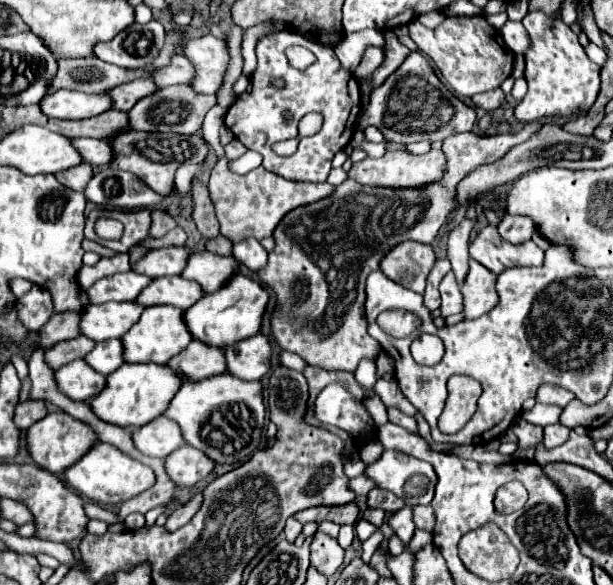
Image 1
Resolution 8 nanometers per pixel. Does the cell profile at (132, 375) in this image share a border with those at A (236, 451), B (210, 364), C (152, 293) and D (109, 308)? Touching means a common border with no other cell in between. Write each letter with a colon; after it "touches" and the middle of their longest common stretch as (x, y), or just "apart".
A: touches (171, 398)
B: touches (174, 372)
C: apart
D: apart

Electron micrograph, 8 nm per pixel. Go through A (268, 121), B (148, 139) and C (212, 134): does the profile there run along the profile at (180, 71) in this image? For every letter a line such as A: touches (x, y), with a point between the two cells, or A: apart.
A: apart
B: apart
C: apart

